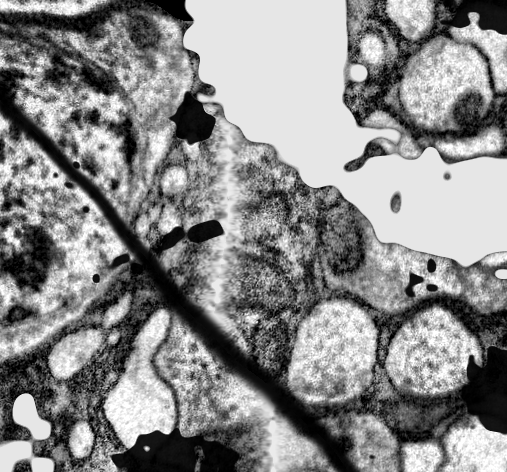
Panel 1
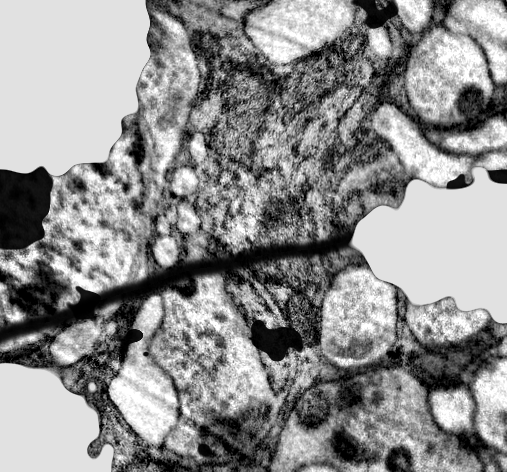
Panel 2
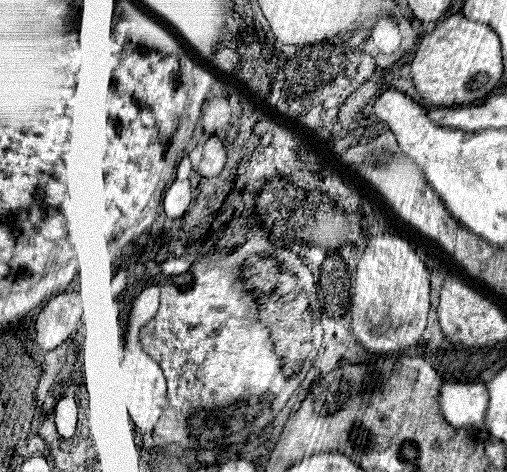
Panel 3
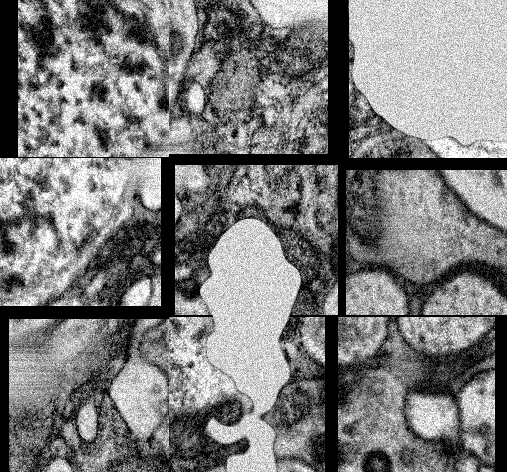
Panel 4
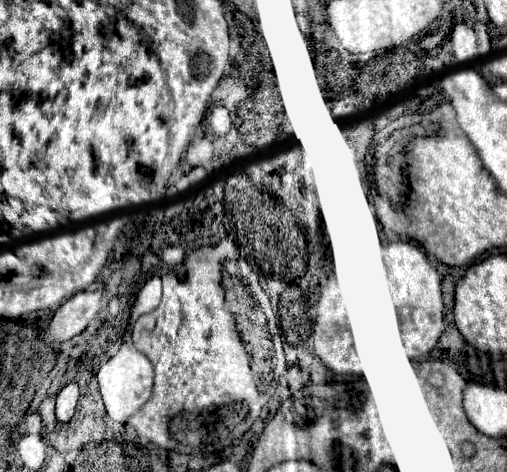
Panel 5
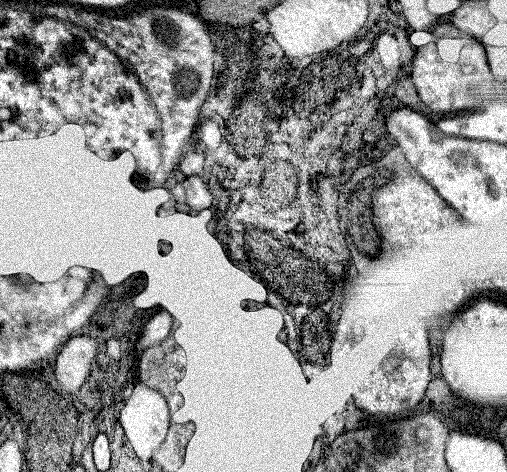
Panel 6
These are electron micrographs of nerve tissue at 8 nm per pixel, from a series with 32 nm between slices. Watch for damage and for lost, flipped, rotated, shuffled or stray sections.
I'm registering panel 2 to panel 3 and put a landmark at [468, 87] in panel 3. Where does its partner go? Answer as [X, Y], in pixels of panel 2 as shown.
[462, 105]

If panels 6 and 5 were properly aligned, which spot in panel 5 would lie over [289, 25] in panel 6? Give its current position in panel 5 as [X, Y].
[353, 20]

